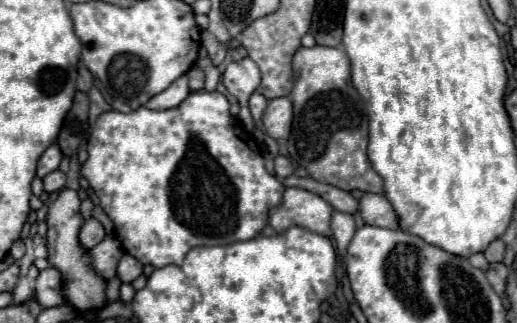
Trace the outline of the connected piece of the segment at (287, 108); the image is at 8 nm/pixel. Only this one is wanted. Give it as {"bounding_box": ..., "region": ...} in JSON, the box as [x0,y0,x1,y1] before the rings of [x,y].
{"bounding_box":[262,97,292,139],"region":[[[288,97],[268,101],[262,123],[272,139],[288,139],[292,127],[292,101]]]}

